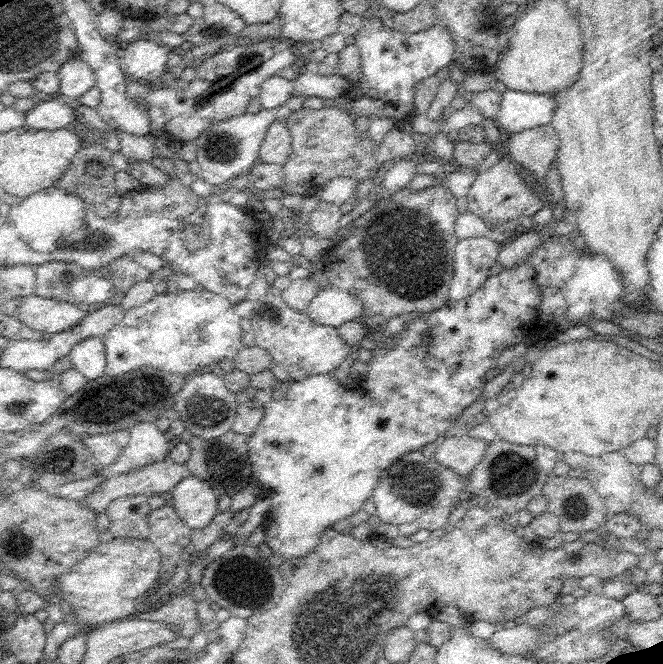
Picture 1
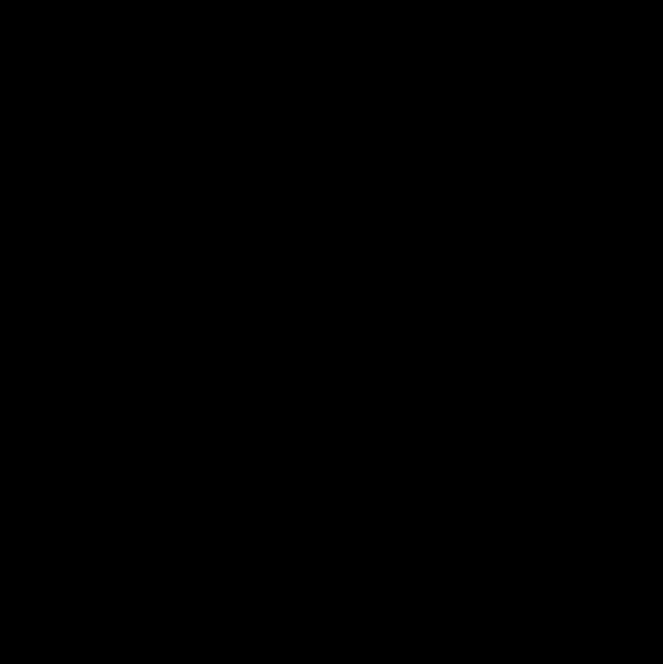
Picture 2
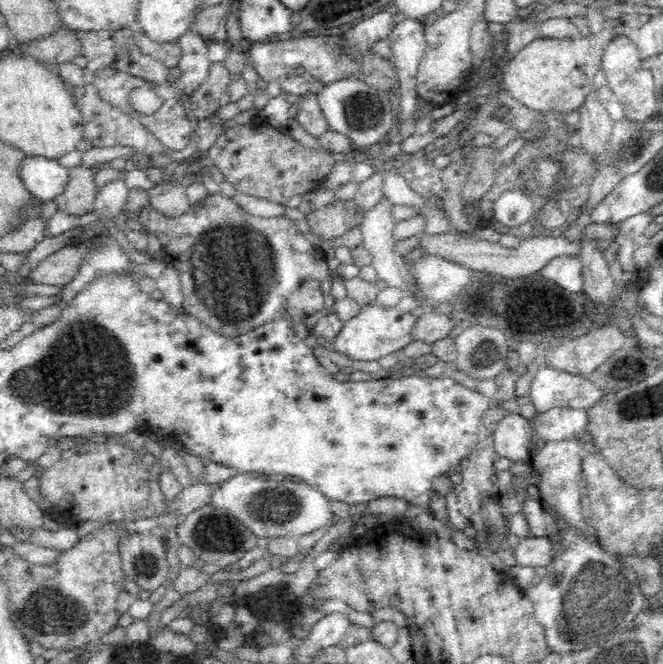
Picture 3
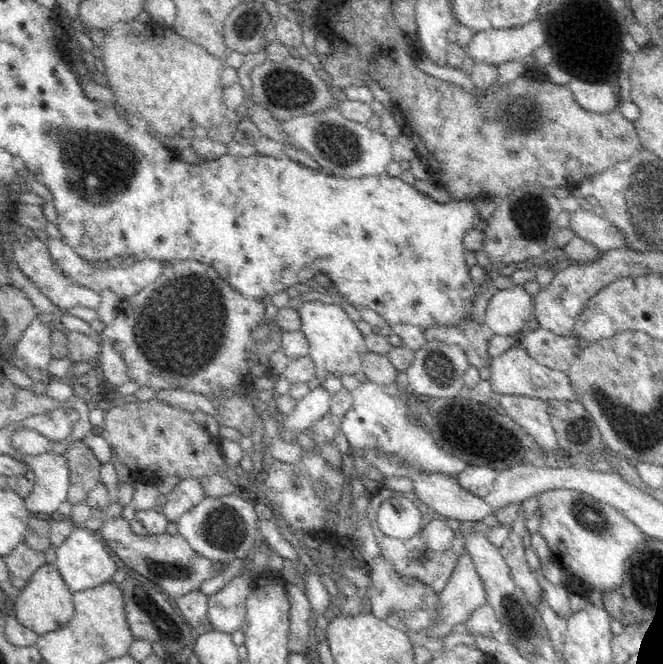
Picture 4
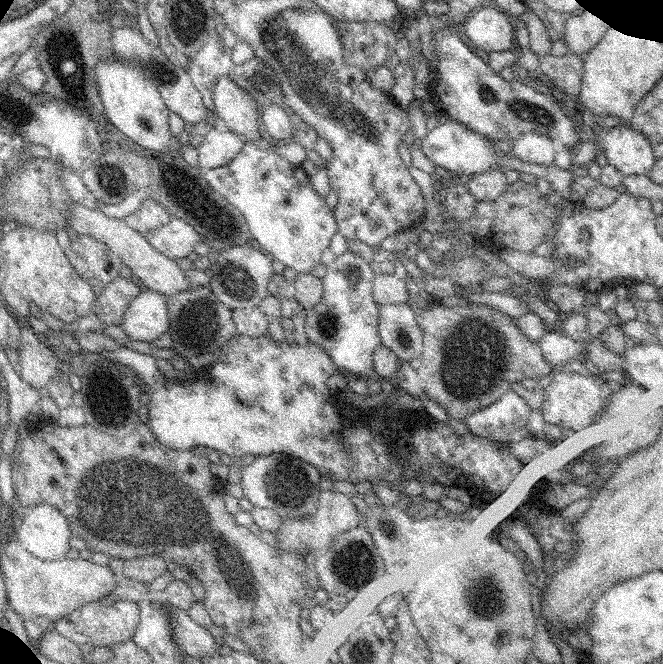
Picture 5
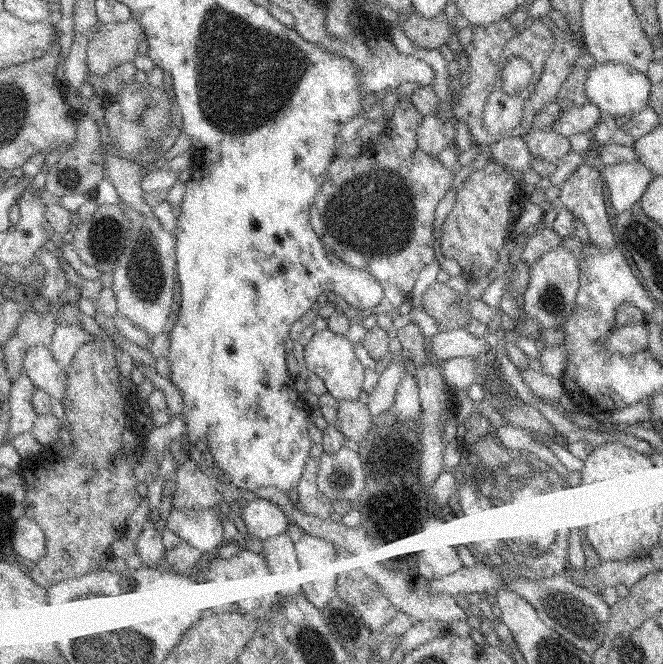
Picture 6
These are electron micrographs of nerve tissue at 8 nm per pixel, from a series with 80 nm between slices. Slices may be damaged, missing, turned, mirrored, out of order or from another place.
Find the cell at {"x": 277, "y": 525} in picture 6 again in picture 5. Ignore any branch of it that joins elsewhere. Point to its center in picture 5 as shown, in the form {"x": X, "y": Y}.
{"x": 147, "y": 318}

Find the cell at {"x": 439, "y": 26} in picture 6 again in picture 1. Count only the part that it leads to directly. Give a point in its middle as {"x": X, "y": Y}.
{"x": 535, "y": 150}

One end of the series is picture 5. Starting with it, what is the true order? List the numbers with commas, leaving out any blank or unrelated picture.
5, 1, 4, 3, 6

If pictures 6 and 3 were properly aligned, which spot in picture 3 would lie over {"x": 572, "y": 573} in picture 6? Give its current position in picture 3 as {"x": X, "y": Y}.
{"x": 589, "y": 138}

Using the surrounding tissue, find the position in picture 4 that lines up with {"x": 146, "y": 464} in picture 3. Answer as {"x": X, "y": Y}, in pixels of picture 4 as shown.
{"x": 196, "y": 116}

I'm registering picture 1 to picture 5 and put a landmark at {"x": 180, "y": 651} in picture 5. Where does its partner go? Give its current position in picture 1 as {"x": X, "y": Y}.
{"x": 494, "y": 662}

